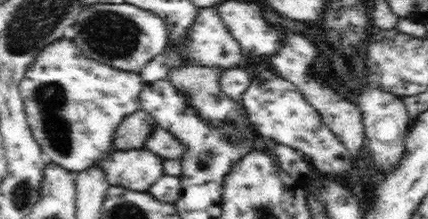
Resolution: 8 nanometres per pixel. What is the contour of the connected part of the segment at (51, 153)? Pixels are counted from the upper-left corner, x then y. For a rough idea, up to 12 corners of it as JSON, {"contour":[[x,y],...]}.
{"contour":[[62,38],[18,91],[46,160],[147,191],[163,159],[113,150],[139,73]]}

